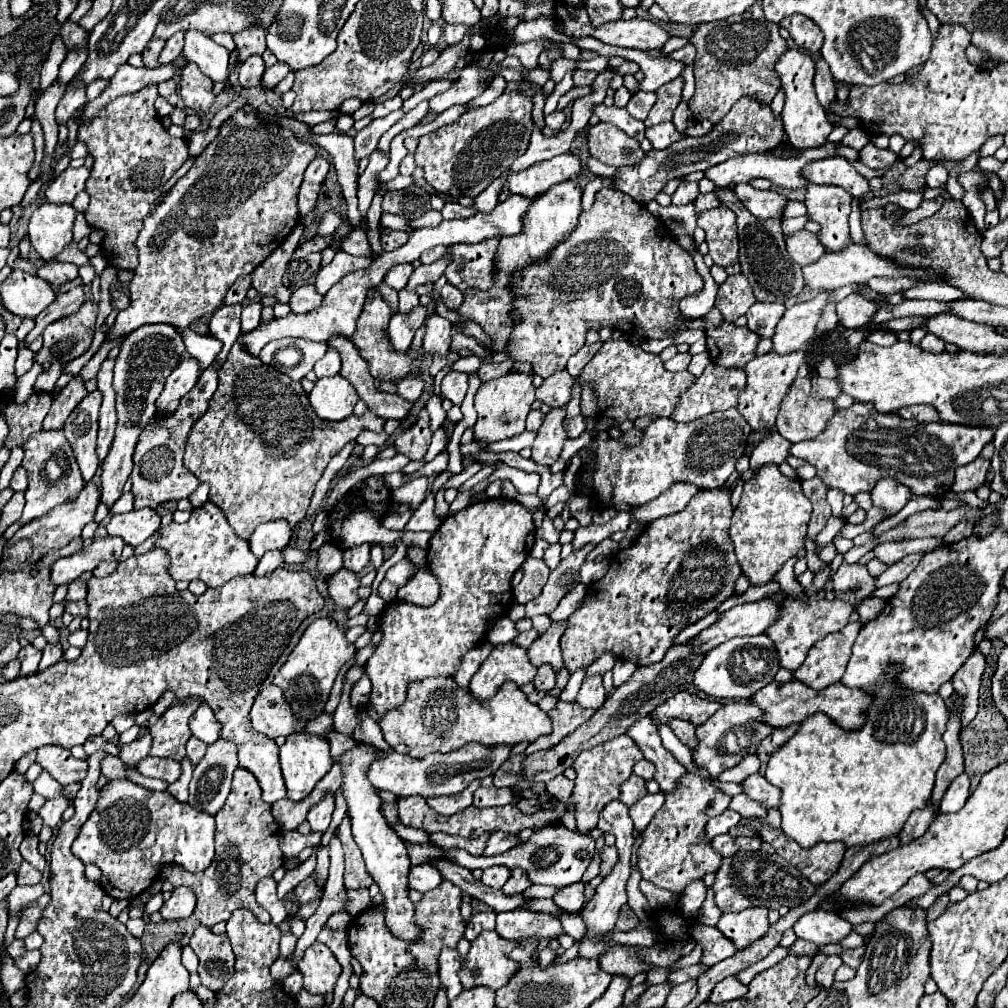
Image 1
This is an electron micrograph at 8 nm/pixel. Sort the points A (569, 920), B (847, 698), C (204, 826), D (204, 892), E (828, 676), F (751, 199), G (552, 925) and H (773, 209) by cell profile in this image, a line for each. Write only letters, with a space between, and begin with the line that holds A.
A
B
C
D
E
F H
G

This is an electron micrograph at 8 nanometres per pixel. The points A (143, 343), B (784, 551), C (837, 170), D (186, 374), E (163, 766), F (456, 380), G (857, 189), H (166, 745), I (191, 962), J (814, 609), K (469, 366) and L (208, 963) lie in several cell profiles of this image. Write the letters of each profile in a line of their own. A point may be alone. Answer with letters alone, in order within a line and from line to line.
A
B
C G
D
E
F
H
I
J
K
L

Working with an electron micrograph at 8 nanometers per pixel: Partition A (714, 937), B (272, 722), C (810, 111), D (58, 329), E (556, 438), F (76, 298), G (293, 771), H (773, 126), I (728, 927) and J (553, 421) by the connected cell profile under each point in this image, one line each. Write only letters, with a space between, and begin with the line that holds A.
A
B
C
D
E J
F
G
H
I

